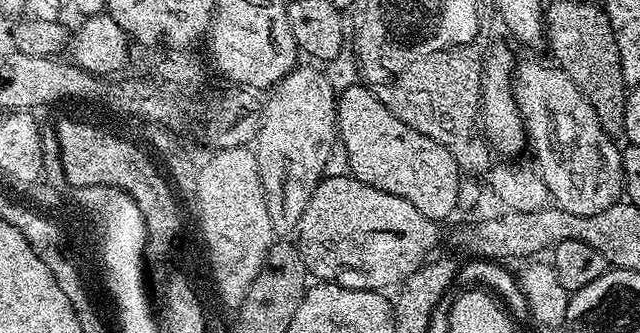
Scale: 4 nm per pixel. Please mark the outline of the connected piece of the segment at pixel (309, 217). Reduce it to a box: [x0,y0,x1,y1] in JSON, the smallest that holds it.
[294,174,440,291]

